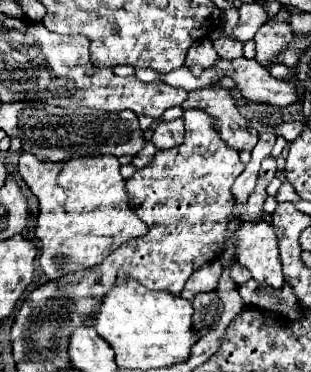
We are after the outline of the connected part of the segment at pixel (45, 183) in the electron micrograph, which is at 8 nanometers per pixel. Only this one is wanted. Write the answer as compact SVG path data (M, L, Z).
M23 152L19 158L19 176L31 188L39 200L39 218L35 228L35 238L41 242L43 256L39 264L49 280L77 270L87 270L101 264L113 250L117 250L127 240L145 236L147 226L137 218L135 210L129 208L129 196L125 192L125 180L119 172L121 164L115 156L79 156L69 162L41 162L35 156Z

